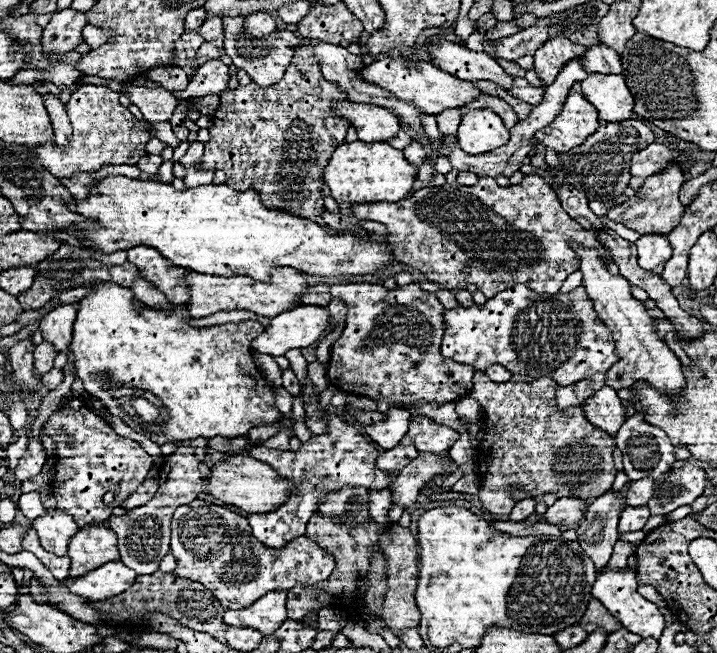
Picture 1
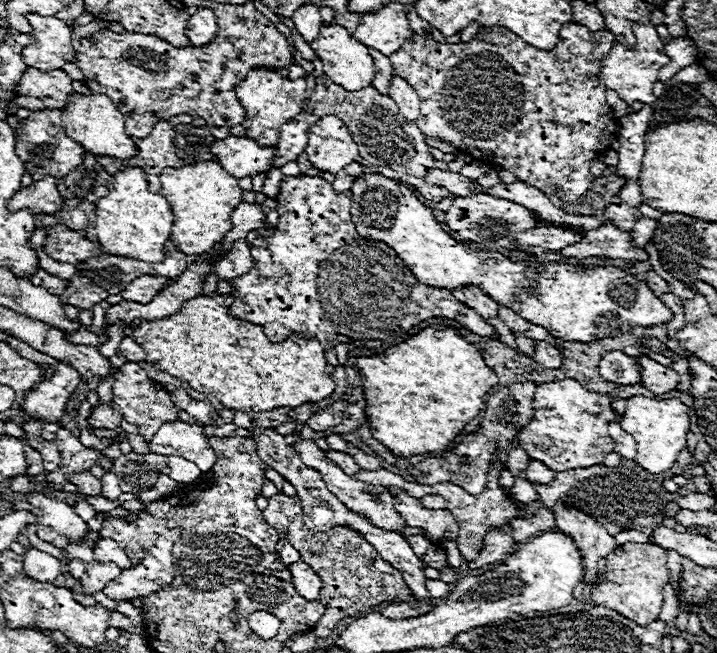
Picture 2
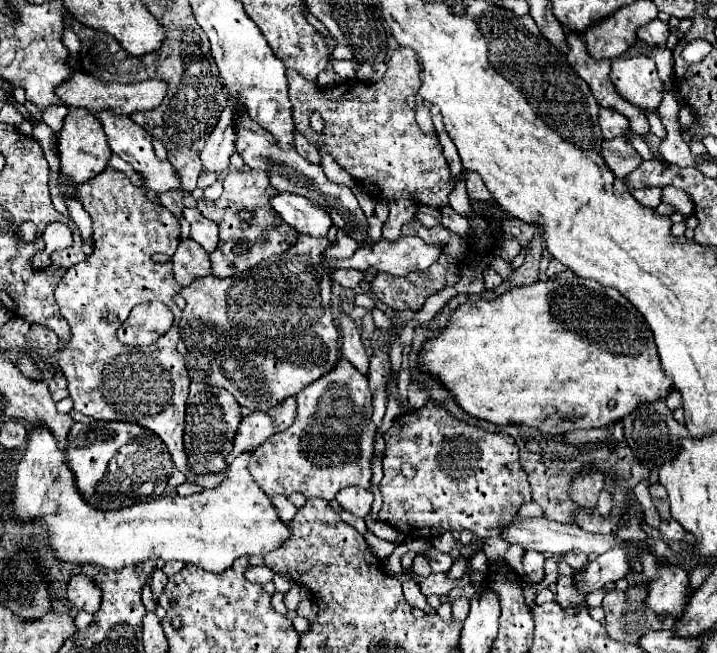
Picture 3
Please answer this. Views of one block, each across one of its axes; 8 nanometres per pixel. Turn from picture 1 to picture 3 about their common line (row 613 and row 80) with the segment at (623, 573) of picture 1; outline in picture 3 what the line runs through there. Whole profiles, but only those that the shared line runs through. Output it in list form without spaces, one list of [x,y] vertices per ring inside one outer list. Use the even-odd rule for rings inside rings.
[[[646,56],[612,58],[610,82],[616,92],[640,108],[656,110],[662,100],[662,82],[656,74],[656,66]]]

